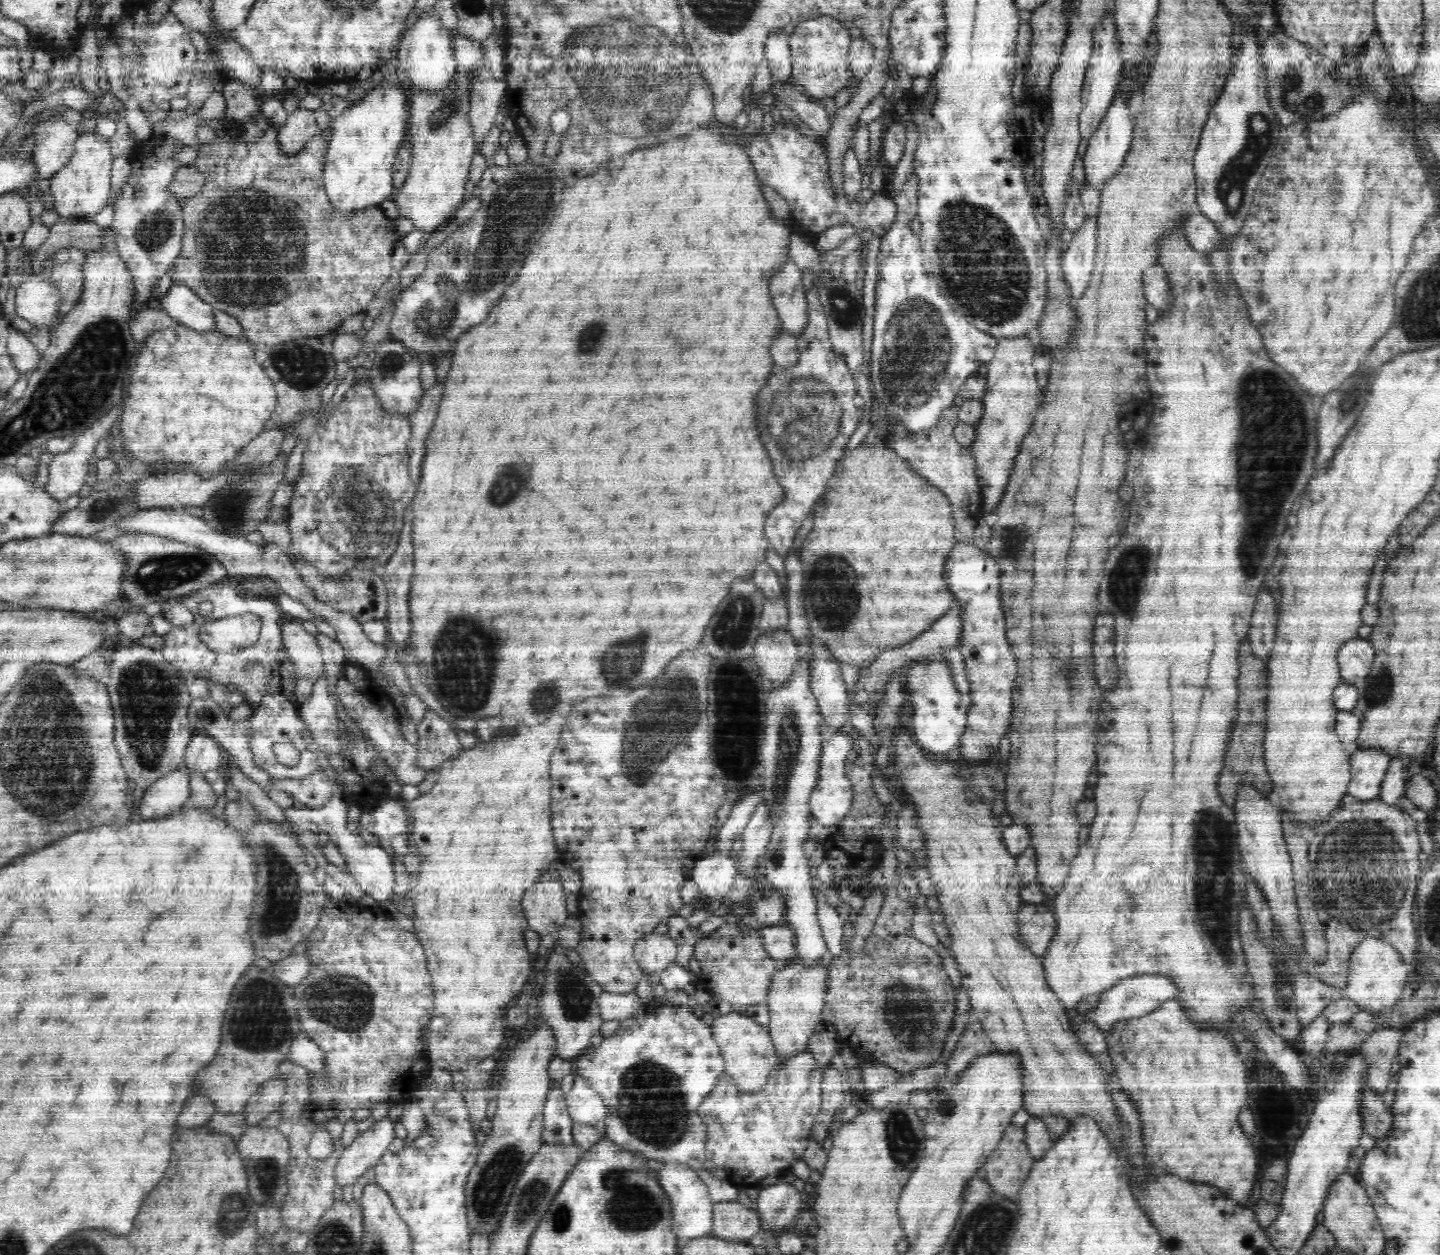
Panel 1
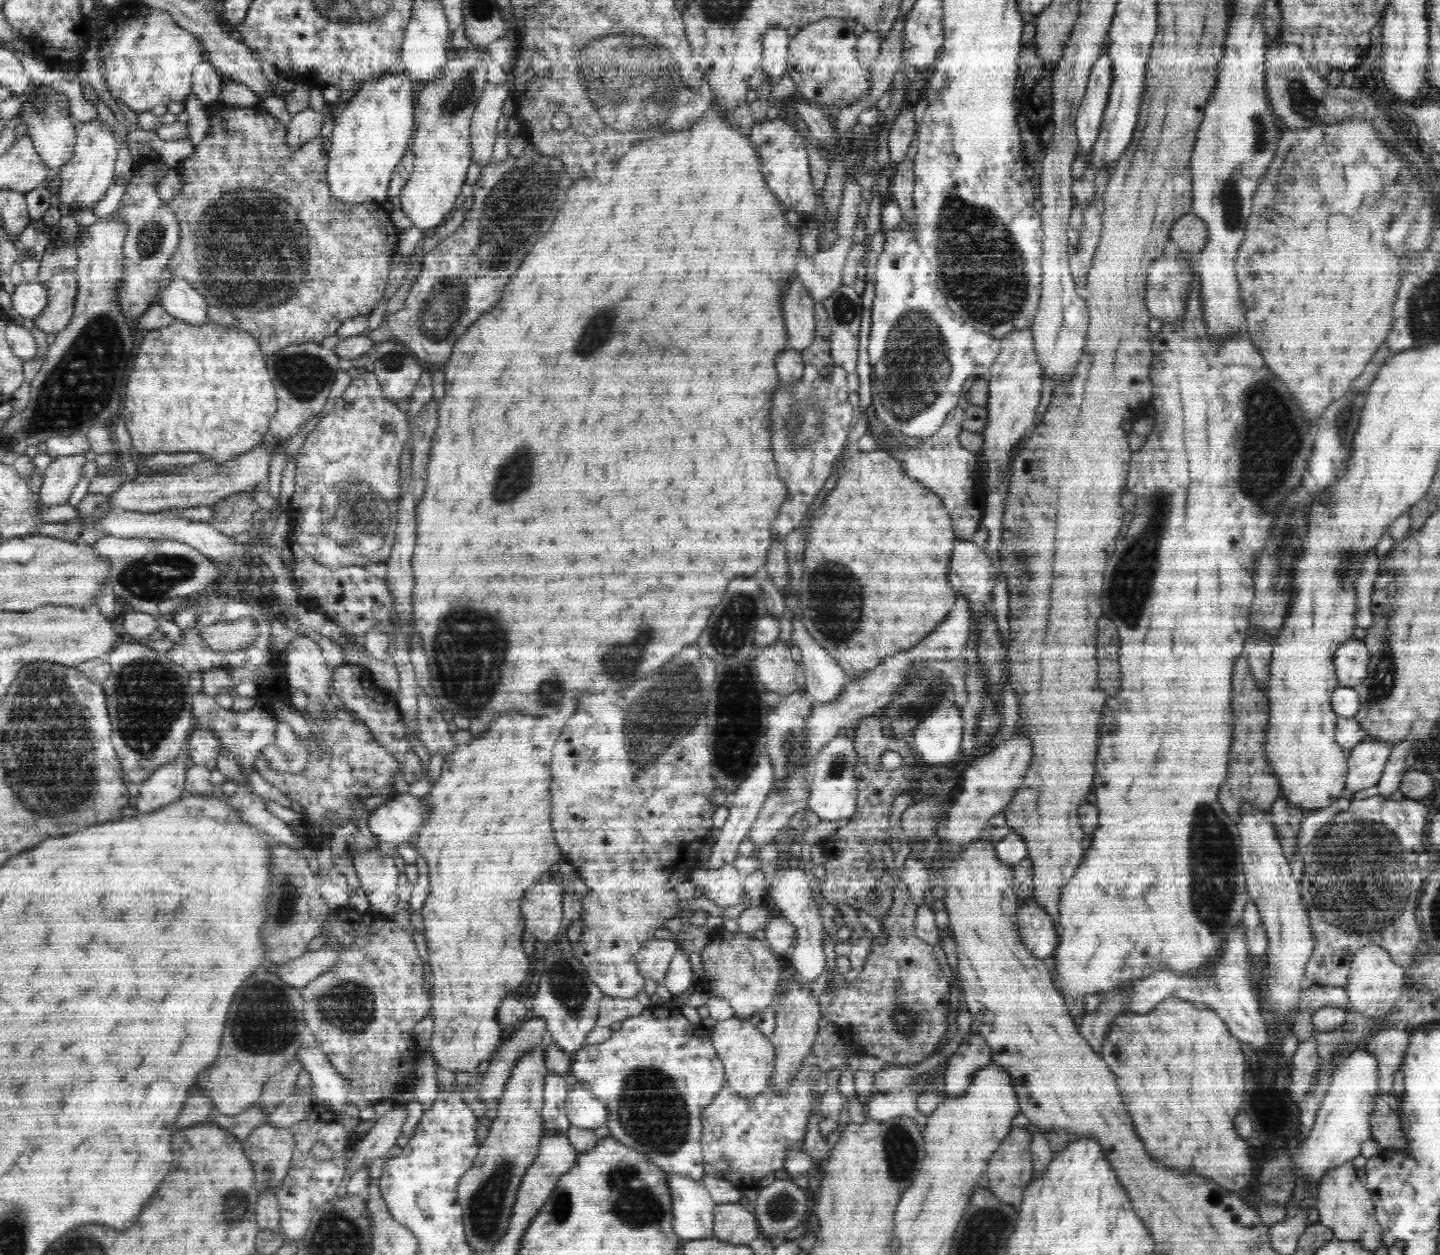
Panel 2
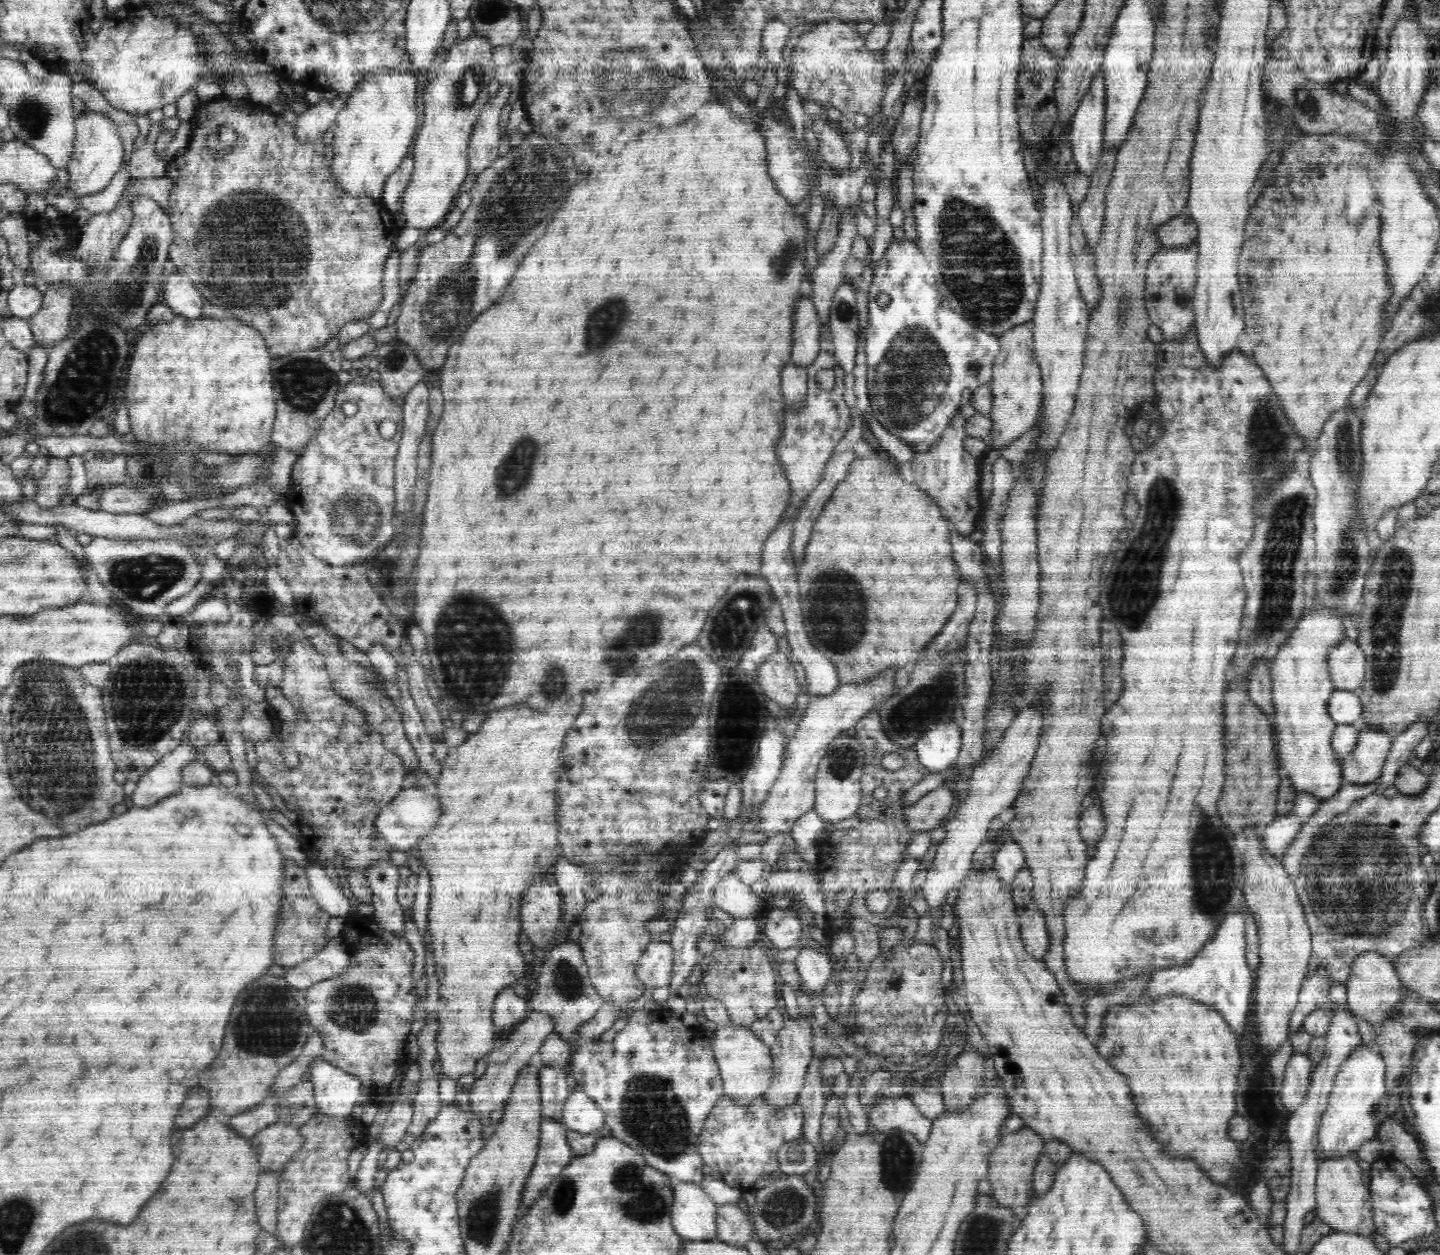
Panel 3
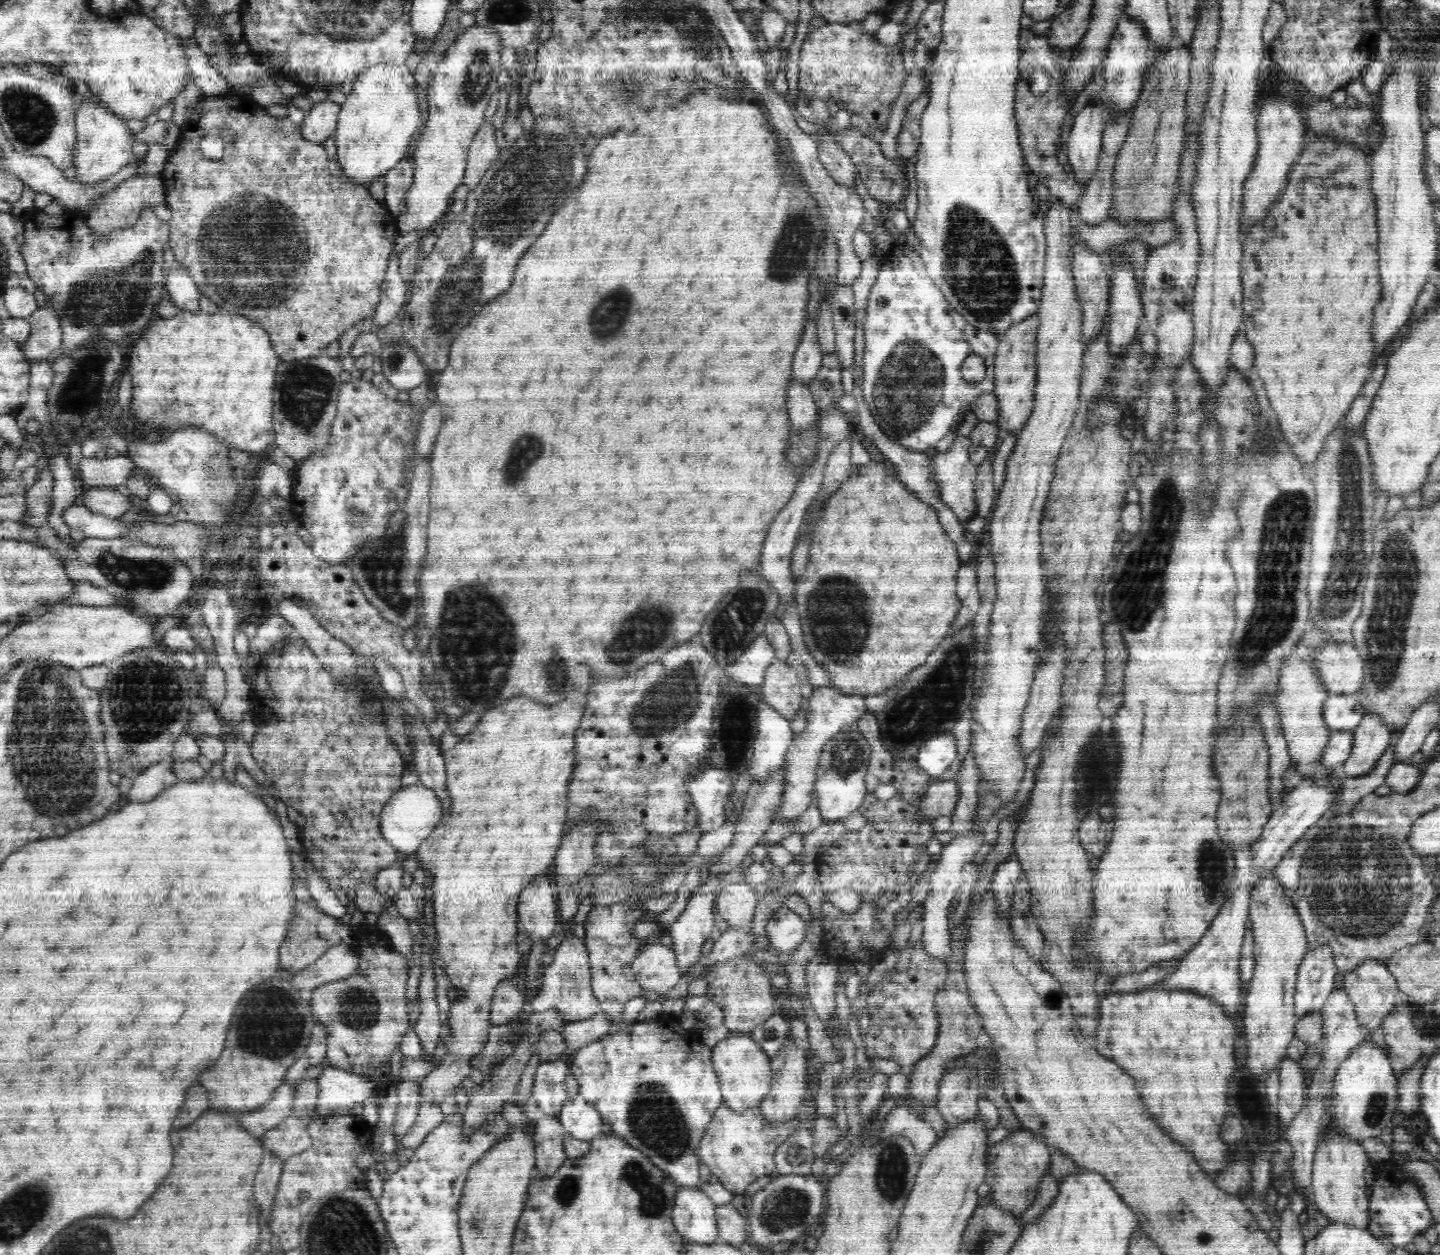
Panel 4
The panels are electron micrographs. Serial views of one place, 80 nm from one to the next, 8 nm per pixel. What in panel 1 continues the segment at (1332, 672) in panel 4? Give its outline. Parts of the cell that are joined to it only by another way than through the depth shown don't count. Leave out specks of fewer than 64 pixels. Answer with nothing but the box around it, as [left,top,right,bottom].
[1337,637,1374,685]

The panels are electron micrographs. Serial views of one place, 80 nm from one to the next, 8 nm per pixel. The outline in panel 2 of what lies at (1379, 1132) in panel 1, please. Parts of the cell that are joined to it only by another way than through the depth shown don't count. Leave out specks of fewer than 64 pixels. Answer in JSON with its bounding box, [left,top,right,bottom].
[1370,1094,1406,1151]

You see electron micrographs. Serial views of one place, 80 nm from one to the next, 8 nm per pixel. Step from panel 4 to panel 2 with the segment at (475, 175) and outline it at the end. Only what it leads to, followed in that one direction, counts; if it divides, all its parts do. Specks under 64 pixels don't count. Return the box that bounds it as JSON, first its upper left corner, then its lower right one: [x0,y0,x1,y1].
[469,83,508,167]

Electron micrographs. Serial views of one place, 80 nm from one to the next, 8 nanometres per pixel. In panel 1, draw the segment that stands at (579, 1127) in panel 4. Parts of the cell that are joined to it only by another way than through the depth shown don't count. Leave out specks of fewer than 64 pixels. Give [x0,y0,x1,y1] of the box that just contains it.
[565,1076,606,1126]

